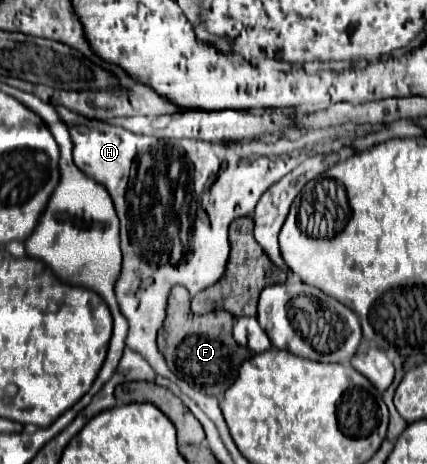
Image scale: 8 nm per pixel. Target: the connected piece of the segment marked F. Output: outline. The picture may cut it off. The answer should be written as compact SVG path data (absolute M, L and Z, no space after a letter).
M180 286L174 288L168 298L166 322L158 336L158 346L166 356L168 368L176 376L184 378L192 386L196 384L194 386L196 390L200 386L206 394L220 398L234 384L240 364L254 354L252 350L236 344L236 340L232 338L232 326L234 326L234 316L224 310L208 312L204 316L192 314L190 294L186 288Z

